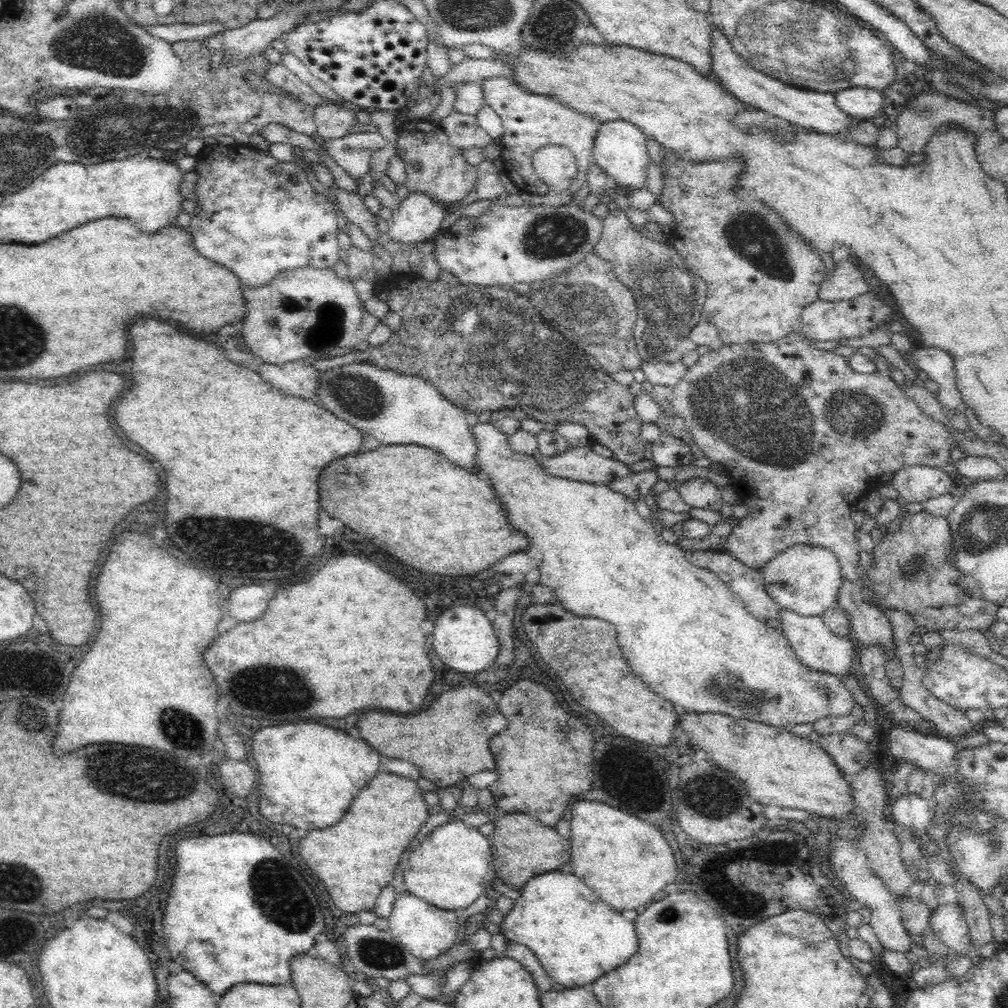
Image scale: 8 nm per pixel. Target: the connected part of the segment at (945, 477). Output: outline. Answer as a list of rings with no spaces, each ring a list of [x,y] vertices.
[[[907,466],[894,475],[894,489],[907,503],[922,503],[928,498],[946,494],[954,484],[954,478],[947,472],[932,466]]]

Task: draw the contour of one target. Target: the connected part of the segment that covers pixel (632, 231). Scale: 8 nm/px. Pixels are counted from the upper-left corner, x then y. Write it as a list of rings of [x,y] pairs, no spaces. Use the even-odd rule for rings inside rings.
[[[612,210],[602,219],[602,235],[593,252],[608,262],[618,281],[626,285],[634,297],[637,319],[632,328],[642,360],[648,362],[680,361],[698,347],[690,339],[691,328],[701,320],[707,299],[707,285],[687,267],[671,240],[657,242],[643,236],[644,228],[636,228],[626,212]]]

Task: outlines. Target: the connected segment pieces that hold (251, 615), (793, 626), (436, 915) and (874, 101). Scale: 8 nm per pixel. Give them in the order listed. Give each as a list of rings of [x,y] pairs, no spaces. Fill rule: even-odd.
[[[252,584],[252,586],[238,586],[230,594],[230,616],[238,622],[250,622],[260,618],[260,614],[266,610],[268,594],[264,588]]]
[[[779,607],[778,620],[781,622],[782,634],[804,666],[809,666],[826,674],[835,674],[840,678],[846,677],[846,674],[850,672],[852,658],[855,654],[852,651],[853,640],[832,634],[824,622],[823,615],[803,617],[793,610]]]
[[[408,891],[396,894],[387,919],[388,931],[394,940],[405,946],[416,958],[430,960],[444,954],[444,951],[448,951],[452,945],[456,945],[454,940],[458,934],[459,924],[455,910],[438,908]]]
[[[854,87],[834,92],[836,105],[840,112],[856,119],[872,119],[882,110],[884,94],[882,90]]]

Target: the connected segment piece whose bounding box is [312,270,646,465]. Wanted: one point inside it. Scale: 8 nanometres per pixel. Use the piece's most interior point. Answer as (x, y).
(455, 336)

